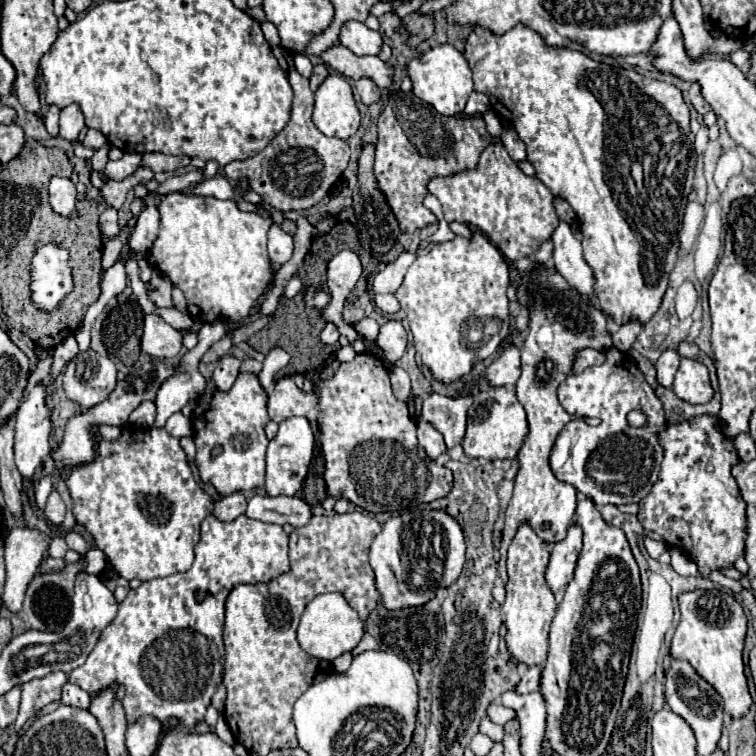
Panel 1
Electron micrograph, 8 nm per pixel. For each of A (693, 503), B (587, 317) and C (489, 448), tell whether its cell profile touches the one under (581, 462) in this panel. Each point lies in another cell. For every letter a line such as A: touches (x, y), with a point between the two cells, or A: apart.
A: touches (660, 465)
B: touches (557, 436)
C: apart

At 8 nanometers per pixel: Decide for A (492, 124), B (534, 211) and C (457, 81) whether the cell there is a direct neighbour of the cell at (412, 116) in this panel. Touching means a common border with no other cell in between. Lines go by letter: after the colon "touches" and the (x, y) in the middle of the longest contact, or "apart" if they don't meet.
A: touches (486, 127)
B: touches (457, 171)
C: touches (433, 106)

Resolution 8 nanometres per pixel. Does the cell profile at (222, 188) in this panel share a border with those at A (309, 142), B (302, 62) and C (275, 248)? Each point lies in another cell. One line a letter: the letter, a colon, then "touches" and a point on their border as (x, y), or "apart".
A: touches (225, 176)
B: apart
C: apart

